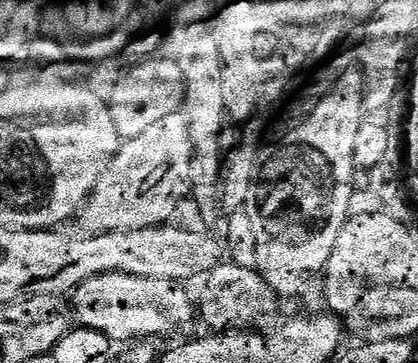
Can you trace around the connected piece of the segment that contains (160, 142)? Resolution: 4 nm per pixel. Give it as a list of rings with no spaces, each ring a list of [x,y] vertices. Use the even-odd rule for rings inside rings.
[[[175,116],[160,120],[153,128],[148,128],[140,136],[123,141],[118,153],[106,166],[106,171],[98,178],[94,189],[83,205],[78,221],[89,235],[106,233],[122,233],[142,229],[152,229],[167,225],[170,218],[178,210],[178,205],[187,200],[191,193],[192,162],[194,158],[194,143],[190,140],[189,128],[181,117]]]

